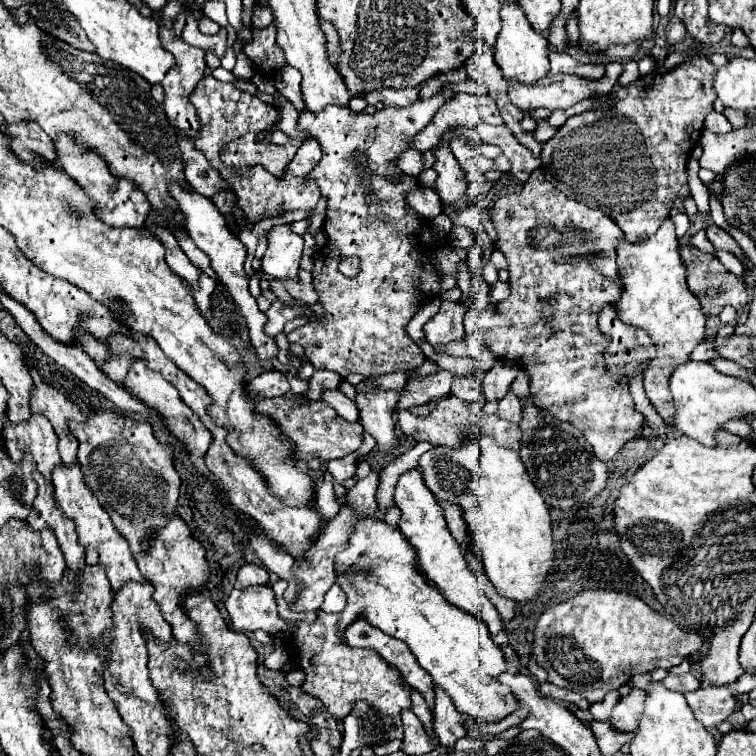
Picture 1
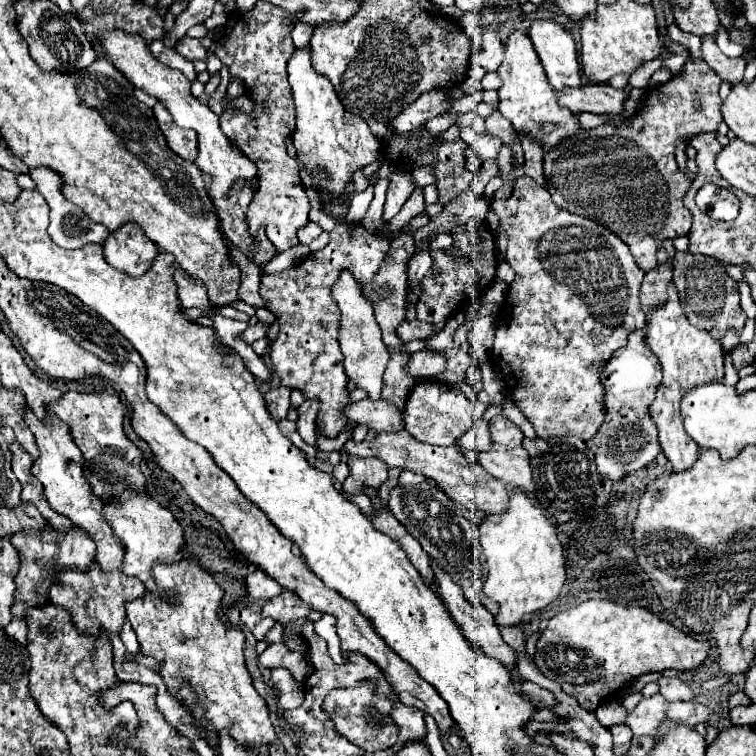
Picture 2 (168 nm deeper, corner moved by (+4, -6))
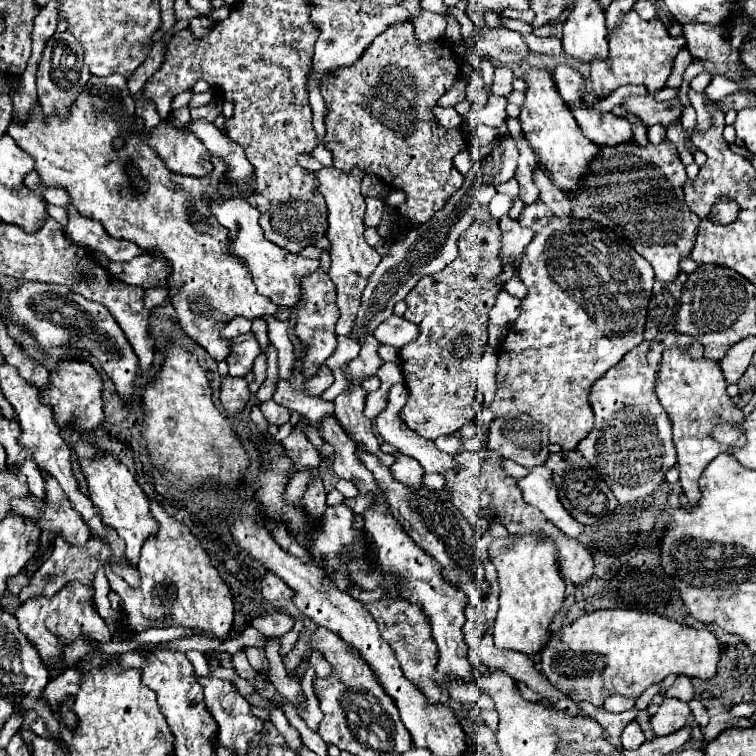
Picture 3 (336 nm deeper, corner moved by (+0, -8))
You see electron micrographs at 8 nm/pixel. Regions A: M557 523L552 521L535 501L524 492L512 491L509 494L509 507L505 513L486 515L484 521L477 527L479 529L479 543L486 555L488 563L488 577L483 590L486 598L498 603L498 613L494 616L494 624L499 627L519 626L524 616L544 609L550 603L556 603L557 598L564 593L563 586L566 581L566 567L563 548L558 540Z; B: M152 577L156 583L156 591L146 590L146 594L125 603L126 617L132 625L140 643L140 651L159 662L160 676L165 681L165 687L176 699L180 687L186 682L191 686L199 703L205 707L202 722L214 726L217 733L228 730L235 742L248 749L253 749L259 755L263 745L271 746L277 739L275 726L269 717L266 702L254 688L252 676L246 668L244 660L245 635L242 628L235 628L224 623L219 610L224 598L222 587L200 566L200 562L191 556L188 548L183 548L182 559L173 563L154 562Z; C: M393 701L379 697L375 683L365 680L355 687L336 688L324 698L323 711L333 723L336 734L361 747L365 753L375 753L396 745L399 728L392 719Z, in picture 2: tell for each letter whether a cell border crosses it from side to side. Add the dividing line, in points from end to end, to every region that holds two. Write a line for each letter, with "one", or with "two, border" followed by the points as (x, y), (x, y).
A: one
B: one
C: one

